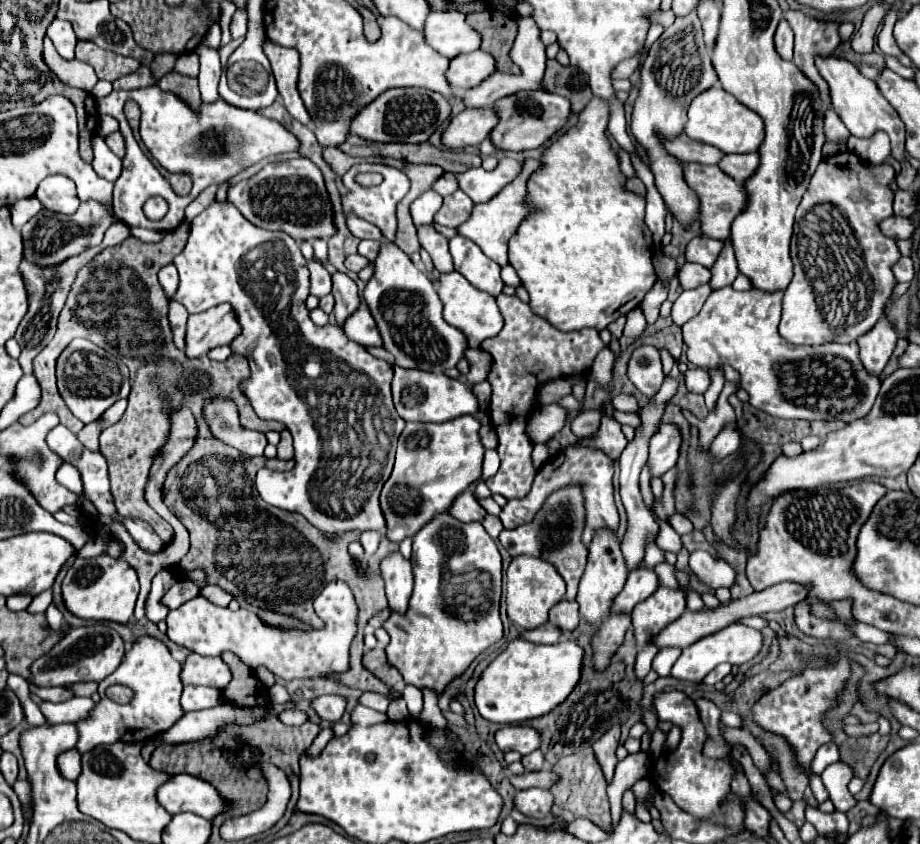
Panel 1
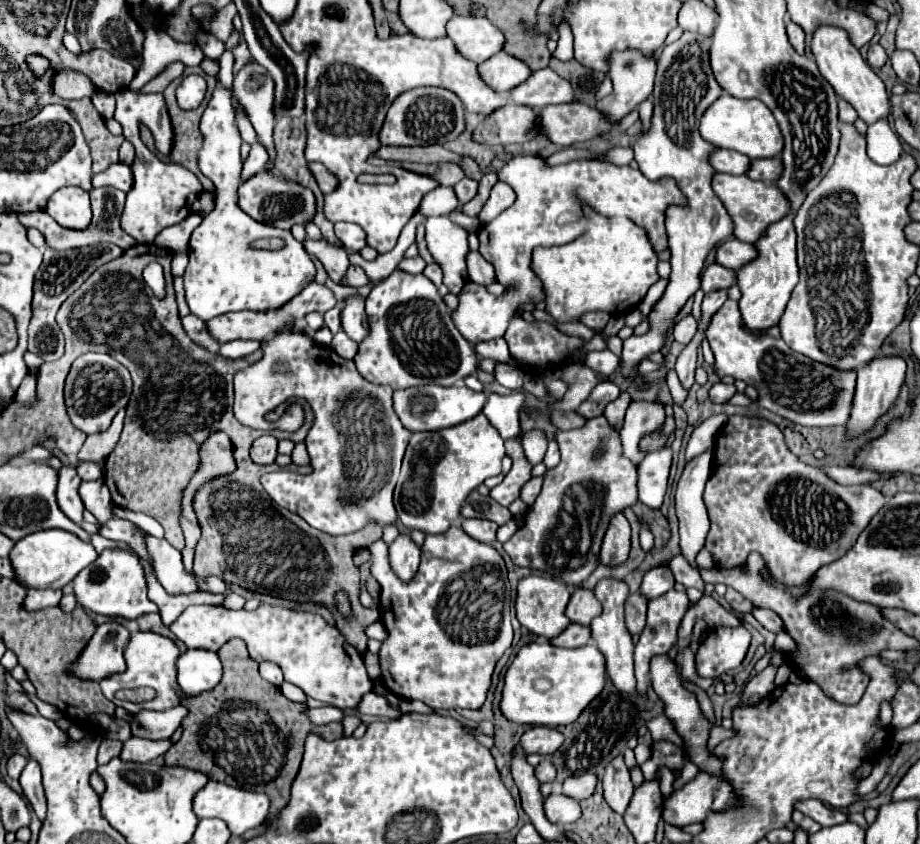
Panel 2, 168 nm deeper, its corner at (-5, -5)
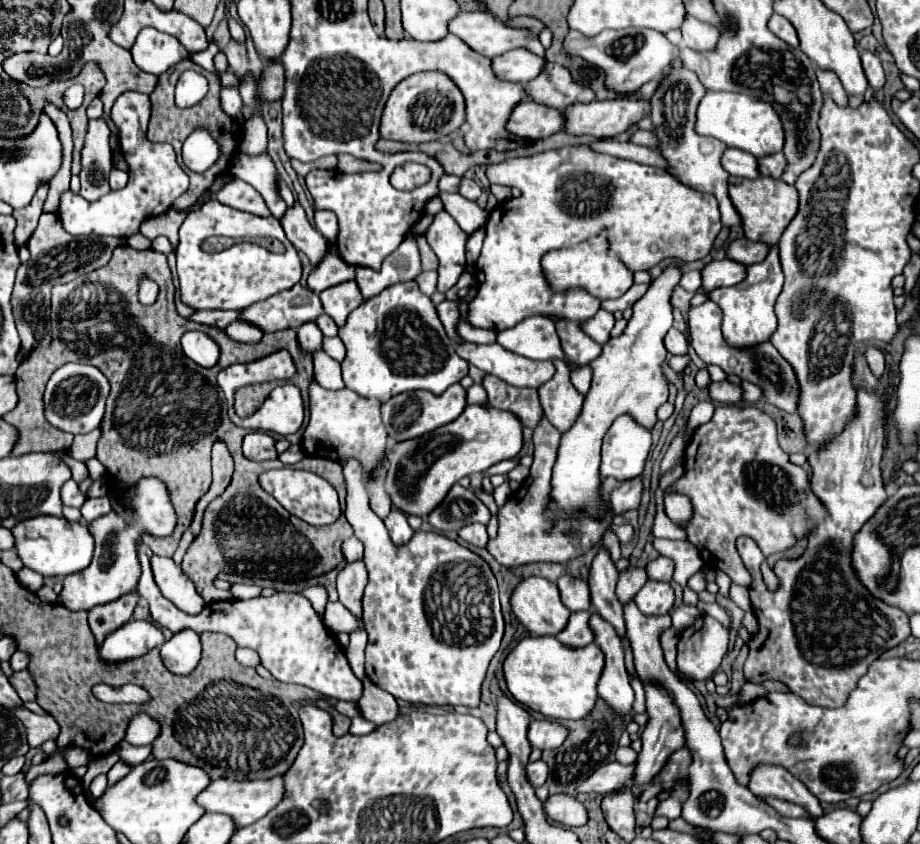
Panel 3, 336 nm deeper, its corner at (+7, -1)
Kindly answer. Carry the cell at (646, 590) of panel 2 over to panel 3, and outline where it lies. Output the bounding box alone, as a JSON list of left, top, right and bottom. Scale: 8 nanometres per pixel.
[646,557,674,581]

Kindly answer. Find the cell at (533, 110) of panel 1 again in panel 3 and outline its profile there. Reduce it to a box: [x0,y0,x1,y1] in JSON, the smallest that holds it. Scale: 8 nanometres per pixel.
[564,99,650,137]

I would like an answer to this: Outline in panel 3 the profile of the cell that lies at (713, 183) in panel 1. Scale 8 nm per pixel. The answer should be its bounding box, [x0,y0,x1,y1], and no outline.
[730,177,798,243]

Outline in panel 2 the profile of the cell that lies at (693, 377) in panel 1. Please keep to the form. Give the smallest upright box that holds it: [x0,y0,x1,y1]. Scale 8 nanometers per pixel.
[708,383,736,403]

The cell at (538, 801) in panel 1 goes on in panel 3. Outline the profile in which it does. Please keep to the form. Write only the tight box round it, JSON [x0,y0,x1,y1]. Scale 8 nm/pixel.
[544,795,588,827]

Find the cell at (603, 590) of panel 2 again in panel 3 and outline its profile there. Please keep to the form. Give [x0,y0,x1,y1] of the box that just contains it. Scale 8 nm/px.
[590,611,634,717]

